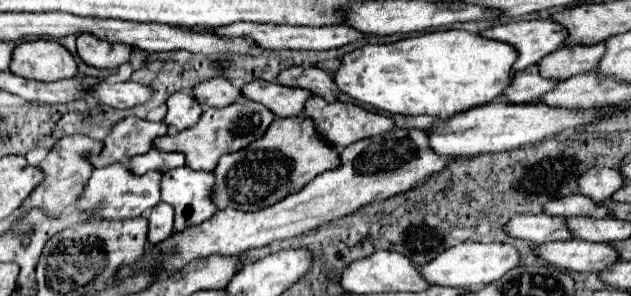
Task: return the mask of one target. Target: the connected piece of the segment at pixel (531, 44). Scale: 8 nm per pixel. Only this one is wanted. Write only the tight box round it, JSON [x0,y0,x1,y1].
[480,19,568,71]

